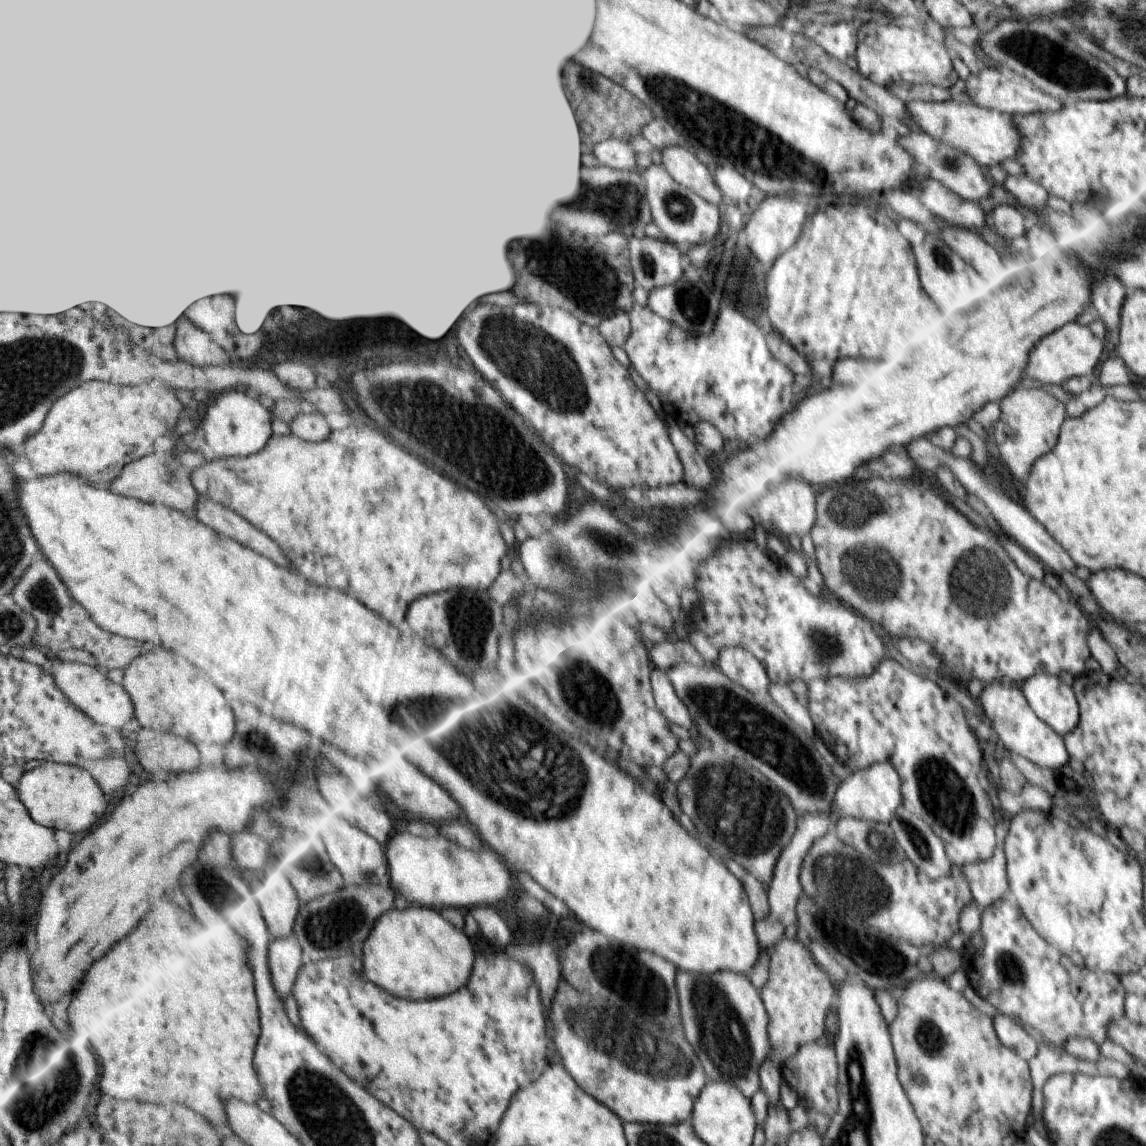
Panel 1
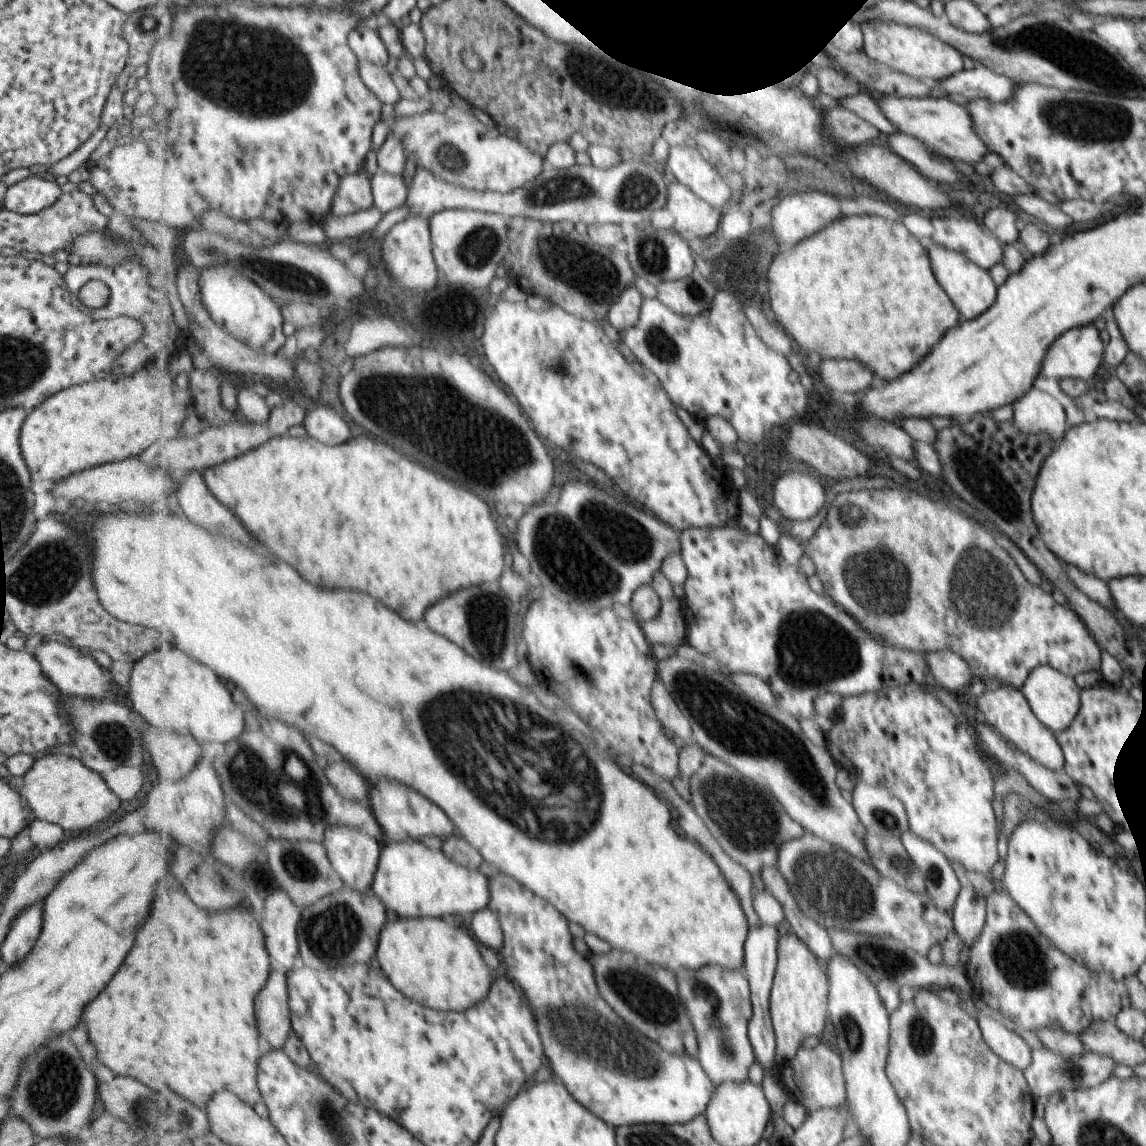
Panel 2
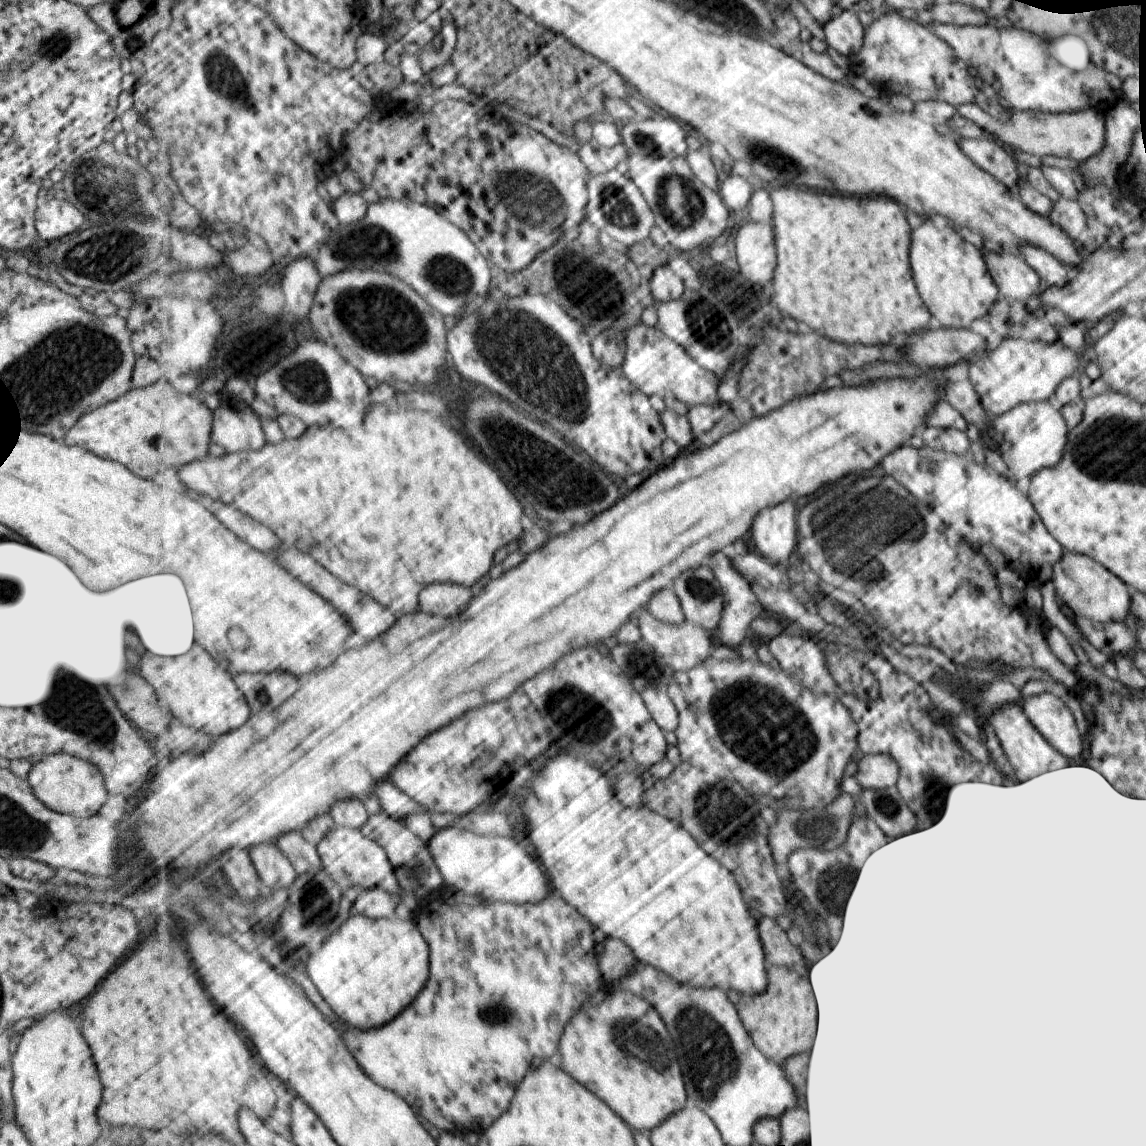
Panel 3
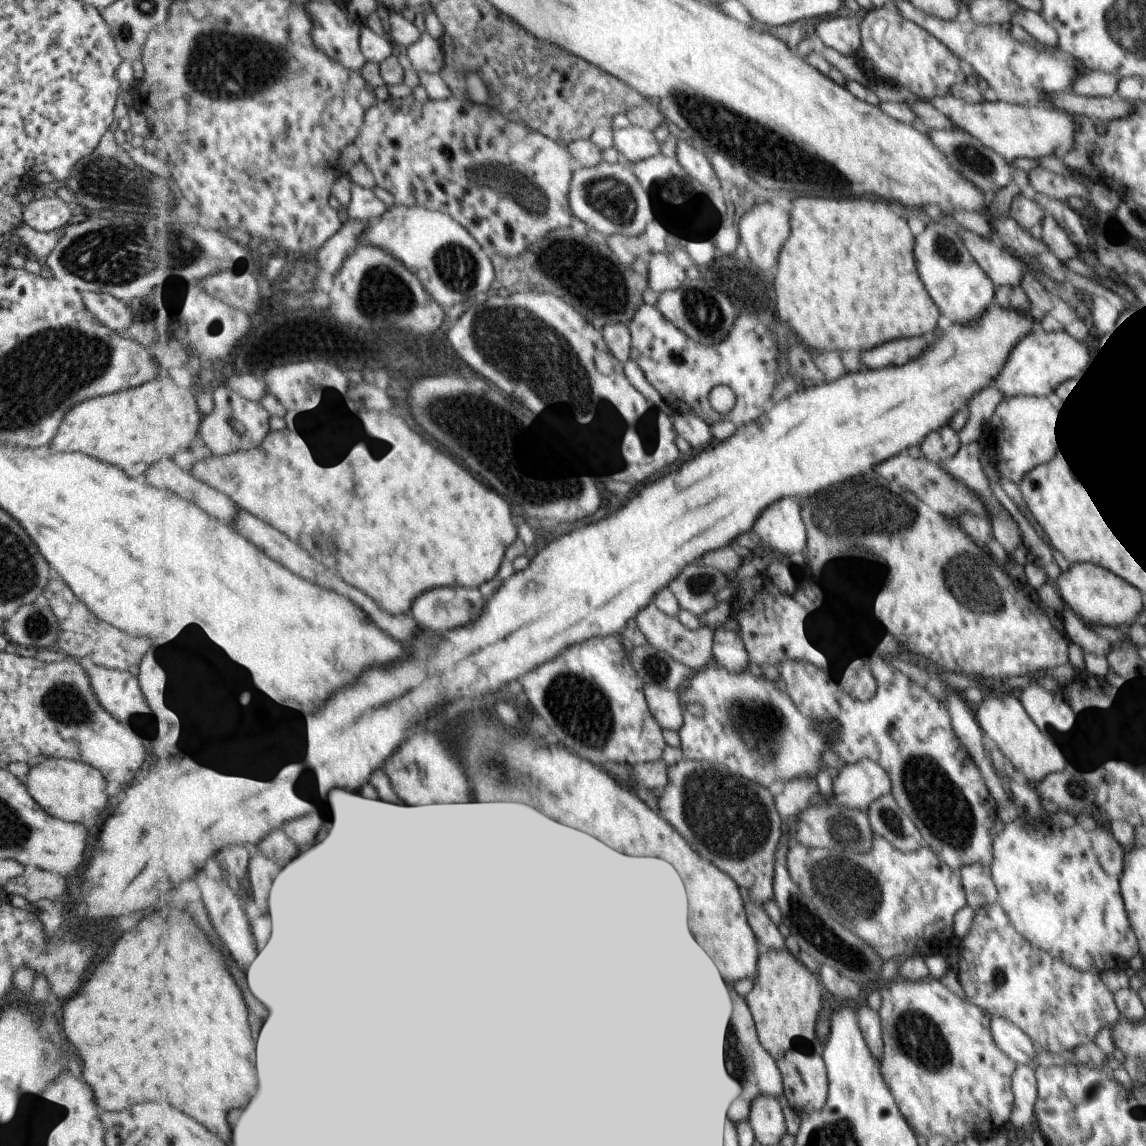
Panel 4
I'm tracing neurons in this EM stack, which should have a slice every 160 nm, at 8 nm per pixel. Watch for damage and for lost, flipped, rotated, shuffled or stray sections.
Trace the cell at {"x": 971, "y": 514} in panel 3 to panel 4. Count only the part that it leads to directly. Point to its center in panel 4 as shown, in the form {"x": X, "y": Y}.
{"x": 931, "y": 485}

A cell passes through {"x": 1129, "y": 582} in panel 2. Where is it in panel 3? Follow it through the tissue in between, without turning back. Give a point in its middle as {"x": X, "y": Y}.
{"x": 1081, "y": 583}

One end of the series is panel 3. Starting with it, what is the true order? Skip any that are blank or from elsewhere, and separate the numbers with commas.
3, 4, 1, 2

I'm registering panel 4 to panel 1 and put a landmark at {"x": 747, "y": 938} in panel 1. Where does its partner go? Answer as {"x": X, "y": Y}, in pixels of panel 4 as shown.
{"x": 742, "y": 942}

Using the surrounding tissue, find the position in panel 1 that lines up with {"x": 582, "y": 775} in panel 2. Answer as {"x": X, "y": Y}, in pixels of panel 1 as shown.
{"x": 587, "y": 771}

